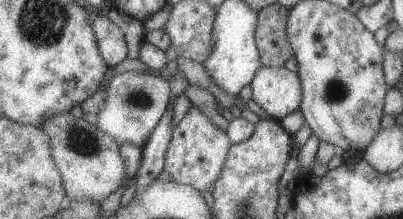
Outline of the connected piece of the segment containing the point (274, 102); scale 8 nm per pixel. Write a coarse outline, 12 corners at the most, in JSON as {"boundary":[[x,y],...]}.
{"boundary":[[260,67],[247,86],[275,121],[300,108],[300,78]]}

